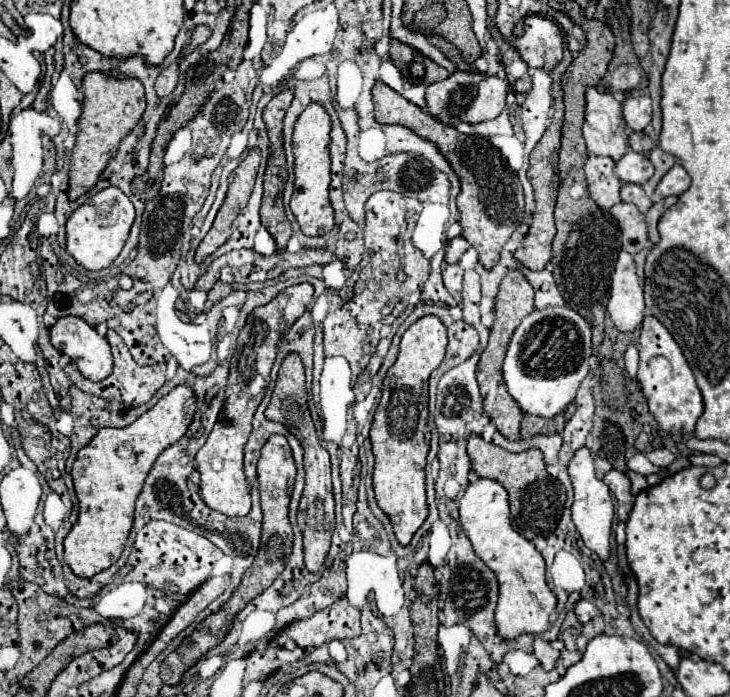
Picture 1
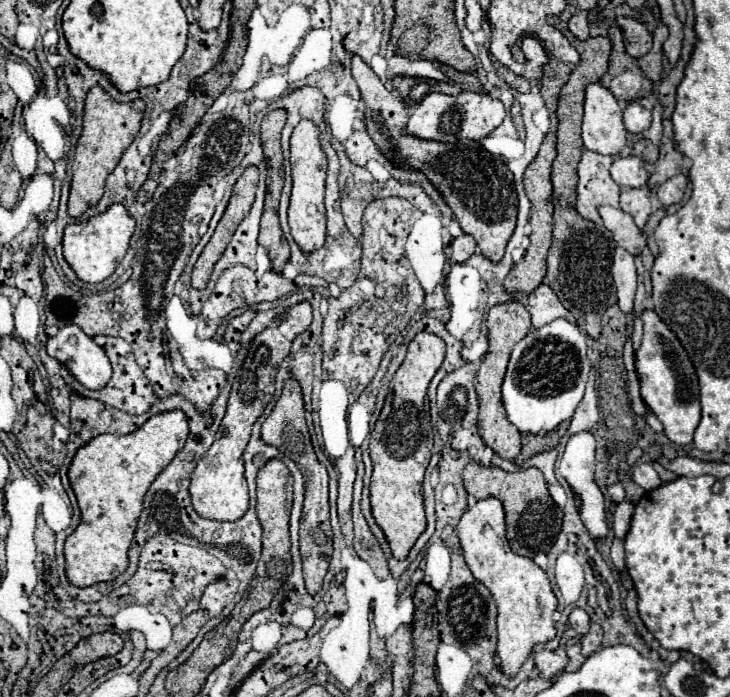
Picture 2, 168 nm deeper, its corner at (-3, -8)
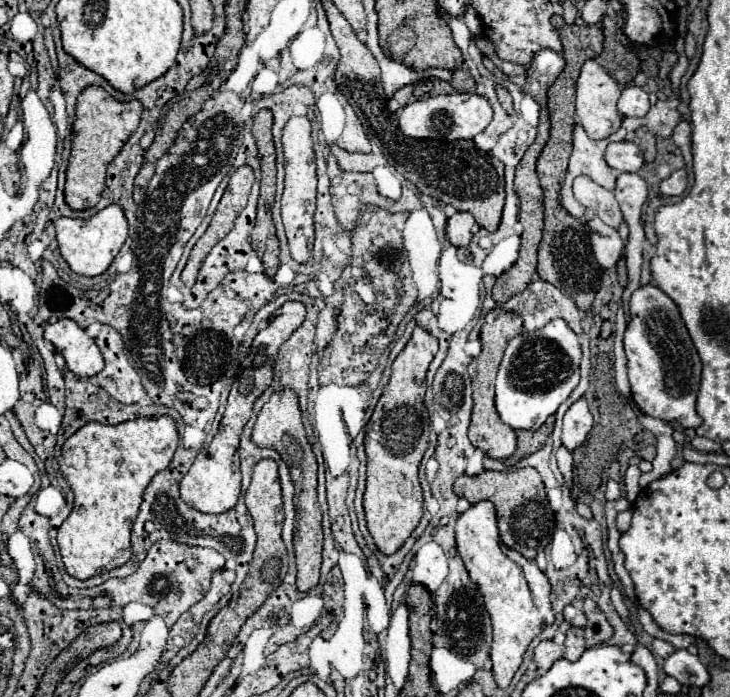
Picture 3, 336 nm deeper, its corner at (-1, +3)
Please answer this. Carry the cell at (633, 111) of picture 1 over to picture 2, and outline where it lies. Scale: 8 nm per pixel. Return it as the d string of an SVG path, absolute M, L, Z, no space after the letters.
M630 102L626 106L626 110L624 110L624 126L626 126L628 132L640 134L640 132L650 128L650 122L652 122L652 114L642 104Z

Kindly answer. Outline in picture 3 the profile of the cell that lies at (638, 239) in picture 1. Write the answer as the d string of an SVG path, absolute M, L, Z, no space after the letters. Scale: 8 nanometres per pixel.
M580 175L580 177L574 179L574 195L576 195L576 199L578 199L584 207L596 211L596 215L598 215L606 225L618 229L618 225L622 223L624 217L622 217L622 211L620 211L618 201L616 201L616 197L614 197L612 191L600 187L600 185L594 183L590 177Z

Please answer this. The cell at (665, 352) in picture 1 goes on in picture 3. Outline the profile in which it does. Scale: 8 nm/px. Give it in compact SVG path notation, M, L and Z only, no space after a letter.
M642 285L630 297L630 321L624 333L624 351L632 399L642 413L662 421L678 421L684 427L698 427L702 423L696 413L702 363L680 317L678 305L656 285Z

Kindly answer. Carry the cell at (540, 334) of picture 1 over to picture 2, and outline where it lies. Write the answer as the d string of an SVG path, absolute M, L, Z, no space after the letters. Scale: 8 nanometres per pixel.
M560 318L542 328L532 328L514 346L502 384L502 402L506 404L508 420L520 432L544 436L560 422L572 418L584 396L584 386L590 374L586 340L588 336L578 328L578 324Z

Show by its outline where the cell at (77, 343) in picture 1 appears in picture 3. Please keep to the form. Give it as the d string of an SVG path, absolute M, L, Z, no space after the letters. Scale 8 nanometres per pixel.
M60 319L46 325L44 339L56 347L76 379L94 377L104 369L104 359L98 345L72 319Z

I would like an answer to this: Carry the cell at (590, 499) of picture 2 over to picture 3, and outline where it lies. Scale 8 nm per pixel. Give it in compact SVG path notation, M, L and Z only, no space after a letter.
M580 397L570 405L570 409L564 413L564 427L562 427L562 443L574 451L578 445L586 441L586 435L592 427L592 415L588 409L586 397Z

